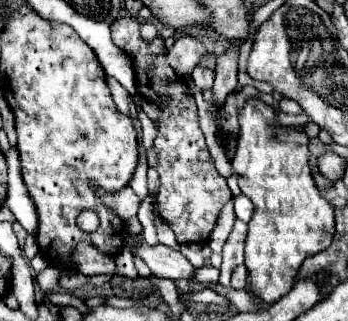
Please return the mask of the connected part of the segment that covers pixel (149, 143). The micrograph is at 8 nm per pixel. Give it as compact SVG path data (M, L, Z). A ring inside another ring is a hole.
M141 107L137 109L137 117L143 125L143 145L145 145L146 152L153 147L153 139L155 139L155 133L157 133L157 127L153 125L153 121L141 111Z

